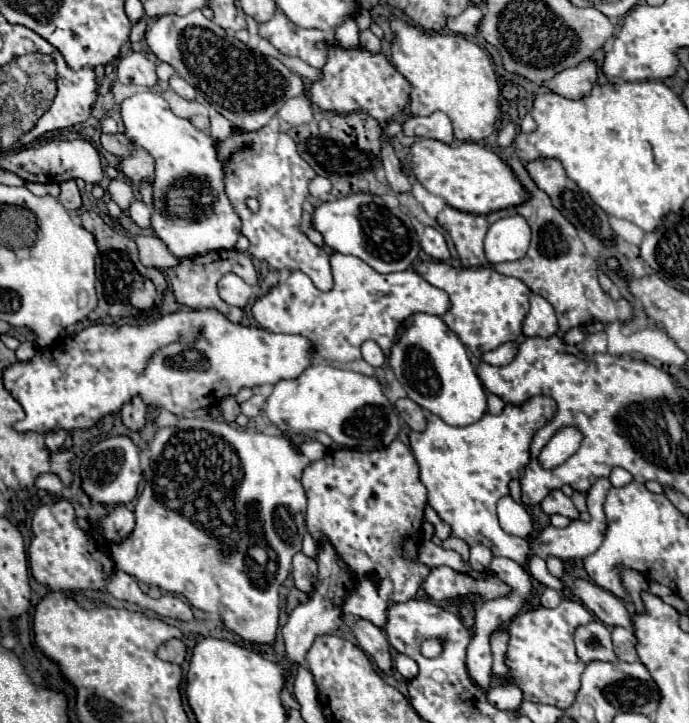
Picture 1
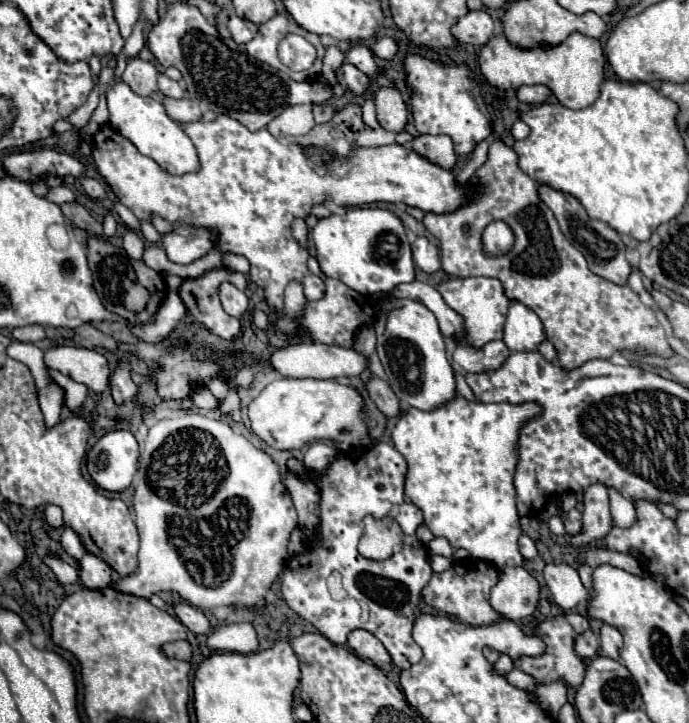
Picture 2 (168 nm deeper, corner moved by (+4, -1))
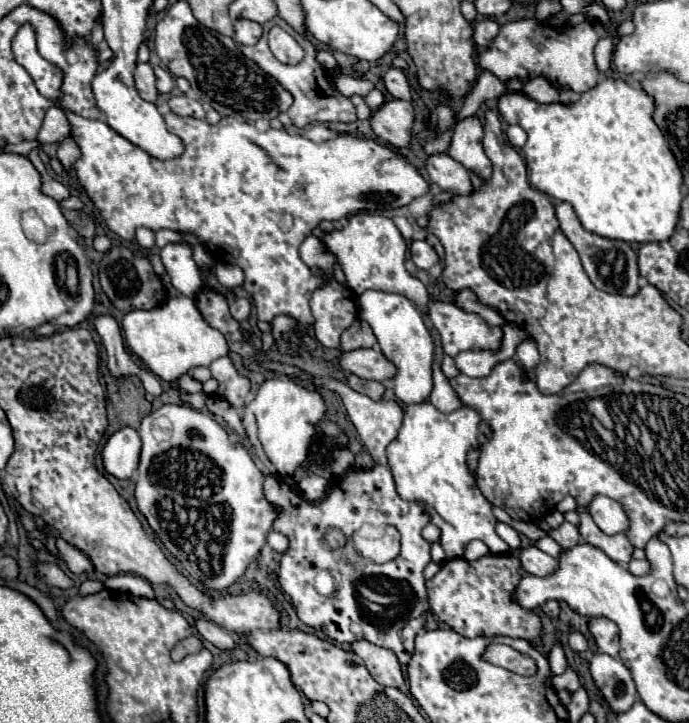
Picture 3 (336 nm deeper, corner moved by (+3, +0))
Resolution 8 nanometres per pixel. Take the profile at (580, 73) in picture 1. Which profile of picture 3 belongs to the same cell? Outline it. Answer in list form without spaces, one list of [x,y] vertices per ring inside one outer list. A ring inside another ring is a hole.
[[[535,18],[507,22],[505,26],[501,26],[491,46],[479,54],[479,68],[491,72],[501,82],[509,82],[515,78],[527,82],[529,78],[545,76],[555,86],[573,90],[577,94],[595,88],[601,78],[601,72],[597,70],[593,48],[599,38],[605,36],[603,26],[595,20],[585,20],[585,24],[563,28],[551,36],[543,32],[549,32],[549,28],[543,22],[537,22]]]

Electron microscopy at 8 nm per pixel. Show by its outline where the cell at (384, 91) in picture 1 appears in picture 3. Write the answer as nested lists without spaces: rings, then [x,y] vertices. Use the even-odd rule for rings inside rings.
[[[387,100],[371,116],[373,132],[395,148],[405,148],[411,140],[413,104],[407,100]]]

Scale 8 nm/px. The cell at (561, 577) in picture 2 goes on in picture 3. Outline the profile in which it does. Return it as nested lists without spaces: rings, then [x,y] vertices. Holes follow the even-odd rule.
[[[535,546],[521,550],[521,566],[535,576],[549,576],[559,570],[559,562]]]

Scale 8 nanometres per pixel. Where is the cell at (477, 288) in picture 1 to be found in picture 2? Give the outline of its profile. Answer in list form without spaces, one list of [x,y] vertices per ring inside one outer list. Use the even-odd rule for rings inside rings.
[[[466,277],[466,279],[448,279],[436,287],[446,301],[448,307],[452,307],[456,313],[464,317],[464,331],[466,331],[466,343],[474,347],[482,347],[488,341],[502,339],[504,335],[504,321],[508,313],[510,299],[504,295],[502,283],[498,279],[490,277]]]

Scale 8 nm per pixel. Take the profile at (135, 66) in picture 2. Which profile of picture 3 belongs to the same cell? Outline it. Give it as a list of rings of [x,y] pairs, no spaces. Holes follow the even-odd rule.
[[[137,64],[135,68],[135,88],[139,92],[139,96],[147,102],[155,102],[157,100],[157,88],[155,88],[155,74],[151,64]]]

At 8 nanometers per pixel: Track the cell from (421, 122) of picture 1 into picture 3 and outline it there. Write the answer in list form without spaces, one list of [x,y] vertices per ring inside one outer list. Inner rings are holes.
[[[445,152],[431,154],[425,162],[425,168],[431,182],[439,184],[443,190],[451,190],[453,194],[469,194],[473,190],[467,168]]]

